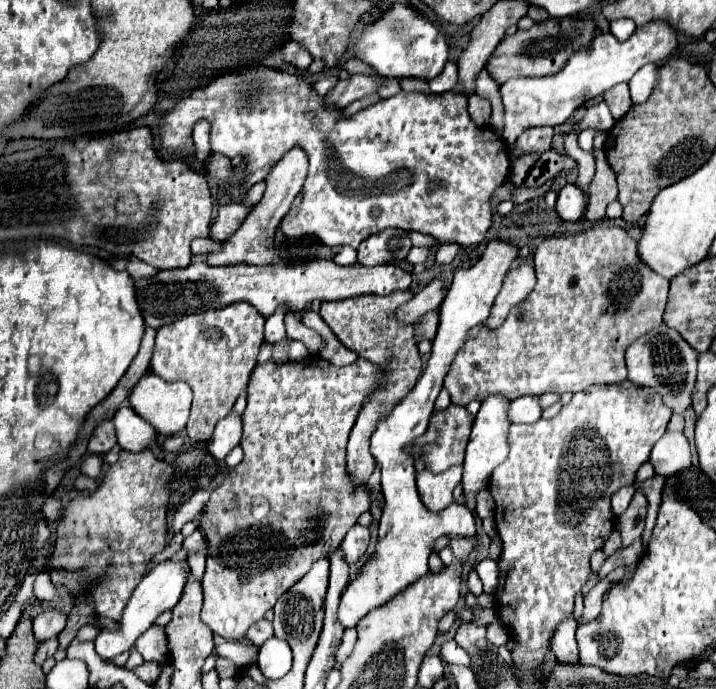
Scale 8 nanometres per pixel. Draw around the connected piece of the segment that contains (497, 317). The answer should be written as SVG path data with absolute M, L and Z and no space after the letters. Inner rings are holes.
M518 266L518 268L512 268L508 272L508 276L504 278L504 286L492 306L492 312L490 312L490 318L486 320L486 326L488 328L498 328L512 306L516 306L518 302L522 302L534 288L536 284L536 274L534 274L534 268L532 266Z

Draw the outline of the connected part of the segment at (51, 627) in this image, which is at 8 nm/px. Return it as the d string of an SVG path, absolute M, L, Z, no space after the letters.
M46 608L42 614L38 614L34 618L34 636L38 642L46 642L50 638L56 638L64 626L66 626L66 614L54 610L54 608Z

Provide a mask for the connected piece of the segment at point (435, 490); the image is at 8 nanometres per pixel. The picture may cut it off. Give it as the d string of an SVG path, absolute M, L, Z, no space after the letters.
M456 466L448 472L442 472L442 476L434 476L428 470L422 470L416 476L418 492L424 502L424 506L432 512L440 512L446 506L452 504L452 492L460 484L462 478L462 466Z

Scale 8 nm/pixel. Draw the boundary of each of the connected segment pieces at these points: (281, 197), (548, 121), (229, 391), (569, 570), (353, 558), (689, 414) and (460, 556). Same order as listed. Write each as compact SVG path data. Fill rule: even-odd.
M294 146L292 150L288 150L278 164L274 164L272 172L266 176L266 192L264 198L256 204L256 208L252 210L252 214L246 218L246 222L240 226L240 230L224 242L224 248L216 254L210 254L206 260L212 266L224 266L224 264L256 264L256 266L268 266L274 260L274 232L280 224L280 220L286 216L286 212L290 210L292 200L296 198L296 194L302 190L304 180L308 174L308 156L300 146Z
M652 20L646 26L636 28L636 32L620 42L612 34L598 34L592 48L576 52L568 64L556 74L546 78L518 78L510 84L502 84L504 100L504 140L508 144L532 128L532 126L560 126L564 124L578 106L586 100L600 96L618 82L628 82L644 64L666 60L678 46L678 32L672 24L664 20Z
M234 302L220 310L188 314L166 324L156 334L150 370L164 380L184 380L194 390L186 432L192 442L208 442L218 420L226 418L236 398L246 390L264 342L266 318L248 302Z
M624 380L620 384L596 384L590 386L584 392L576 392L572 402L566 404L554 418L546 420L540 418L534 424L512 424L510 426L510 456L508 460L496 468L492 480L490 480L490 494L496 502L496 526L498 526L498 534L504 542L504 550L502 556L498 558L498 588L494 592L494 610L498 614L498 618L504 622L504 626L508 628L512 640L516 642L514 650L512 650L512 660L516 664L518 670L522 672L534 672L544 664L544 656L550 650L550 640L554 630L558 628L558 624L562 620L566 620L572 610L574 610L574 598L582 592L582 586L588 582L592 570L590 570L590 556L600 550L604 546L604 542L610 538L614 524L616 524L616 516L610 508L610 496L614 492L618 492L622 486L630 486L636 480L636 470L650 458L650 450L652 446L660 440L660 436L666 432L666 426L670 422L672 410L668 406L664 406L664 402L660 400L660 396L656 396L656 392L652 392L652 388L640 388L636 384L632 384L630 380Z
M352 526L344 538L344 542L340 544L342 548L342 554L344 554L344 560L348 564L354 564L358 562L364 554L366 554L366 548L368 548L368 542L370 542L370 530L366 526Z
M692 407L688 408L683 413L683 416L685 419L684 434L689 439L689 441L692 442L694 439L694 430L697 421L697 416Z
M474 536L472 538L454 538L450 542L450 548L454 552L454 558L456 558L456 564L464 566L468 554L472 552L472 546L474 546Z

